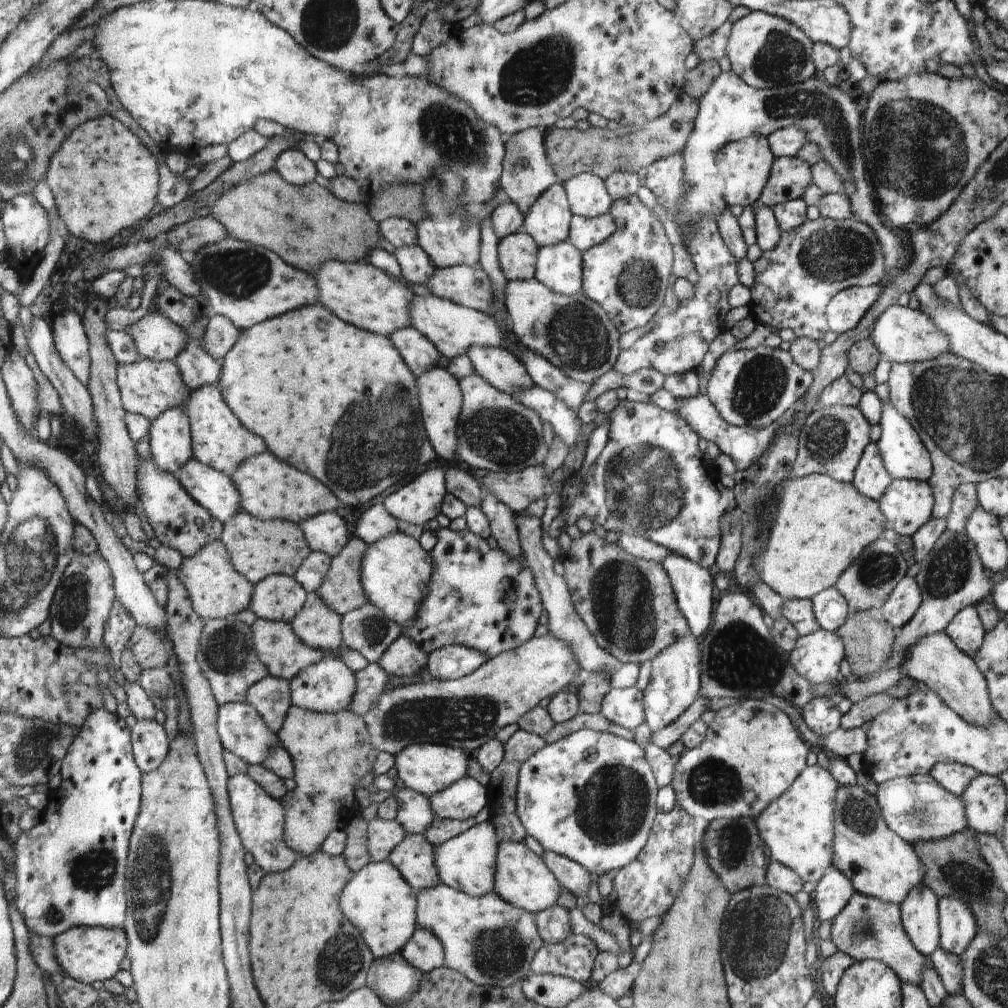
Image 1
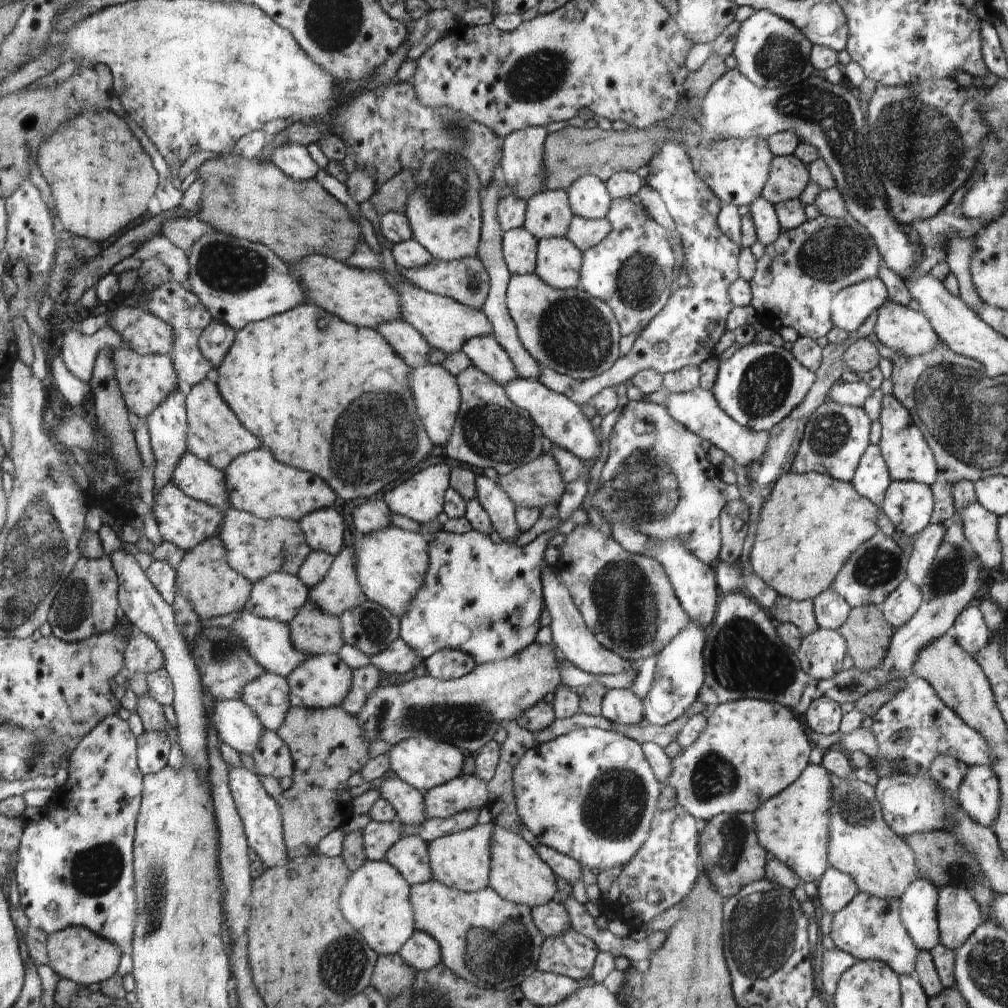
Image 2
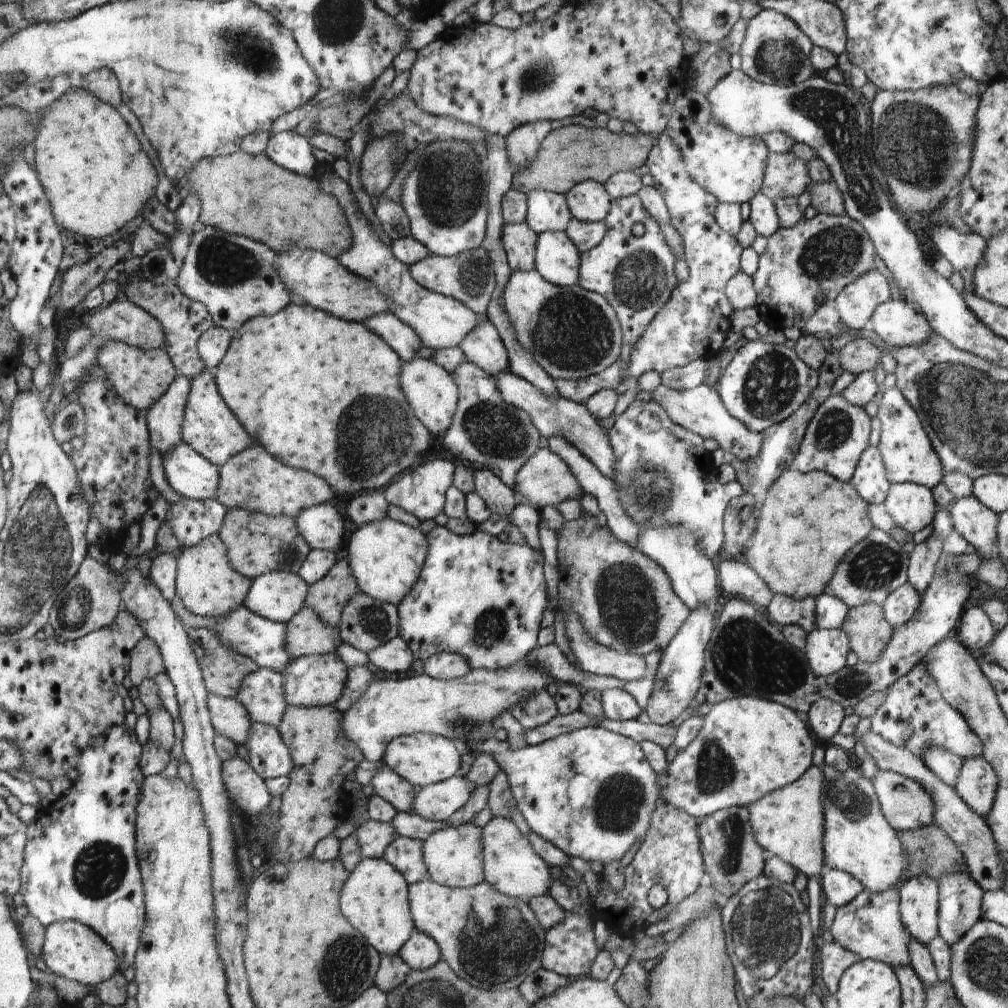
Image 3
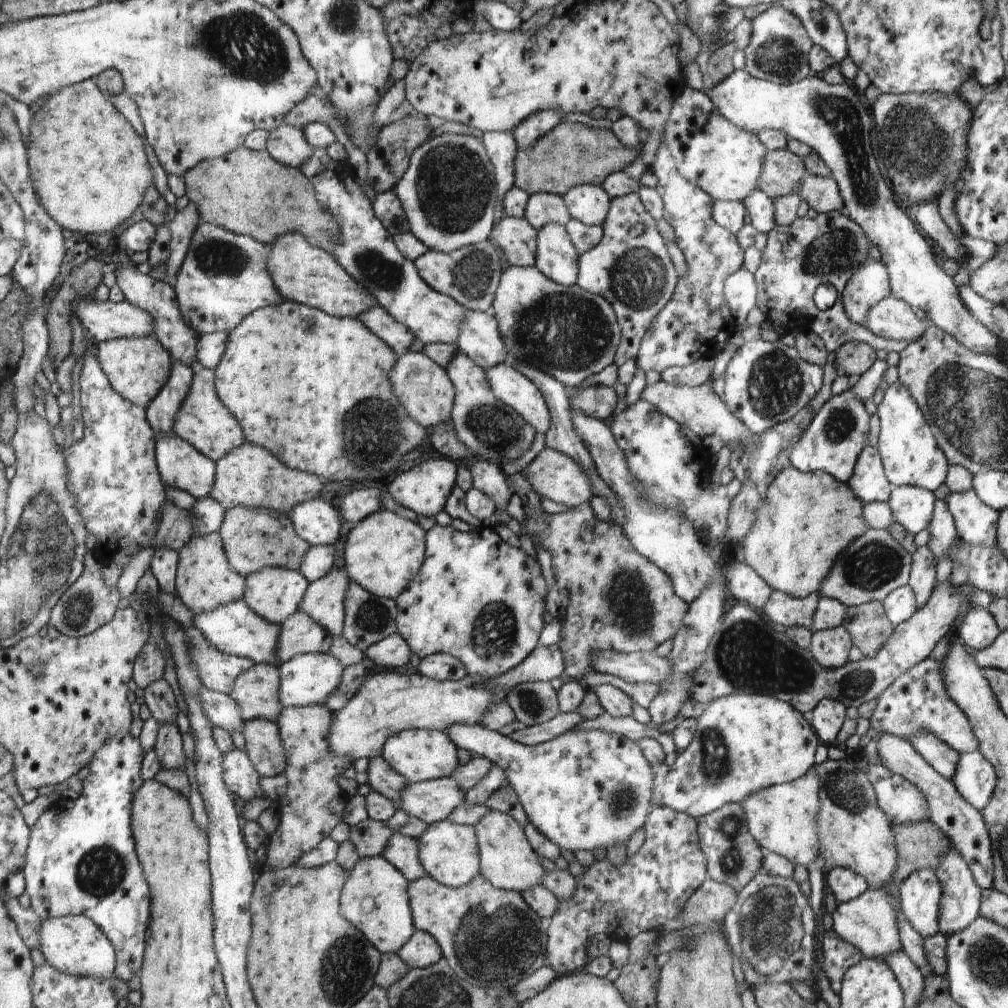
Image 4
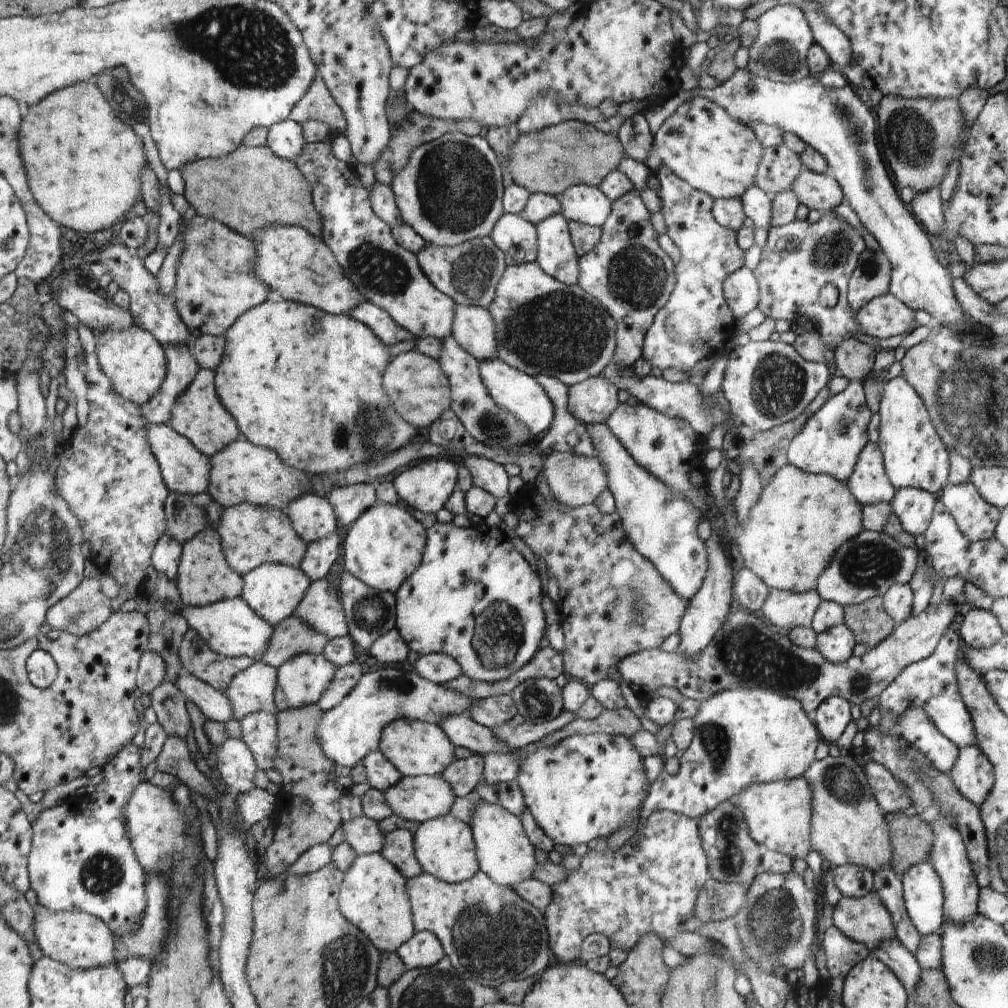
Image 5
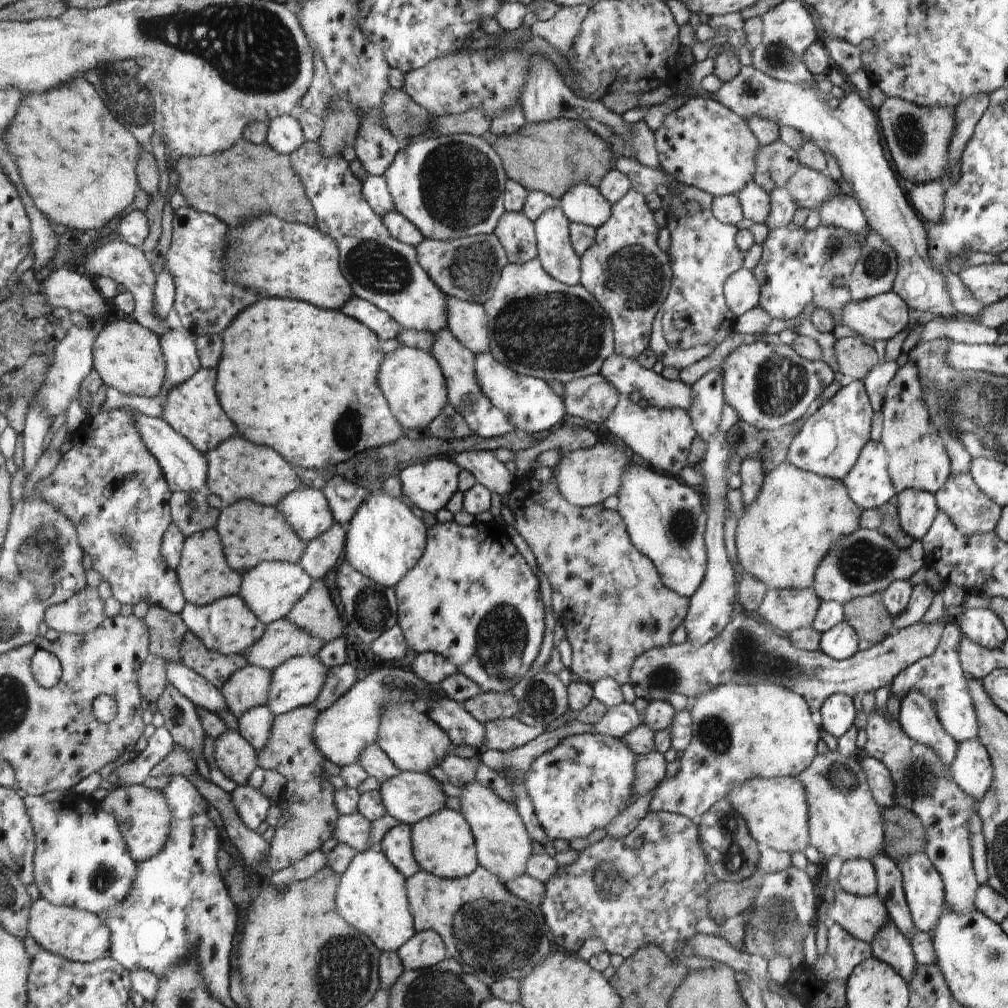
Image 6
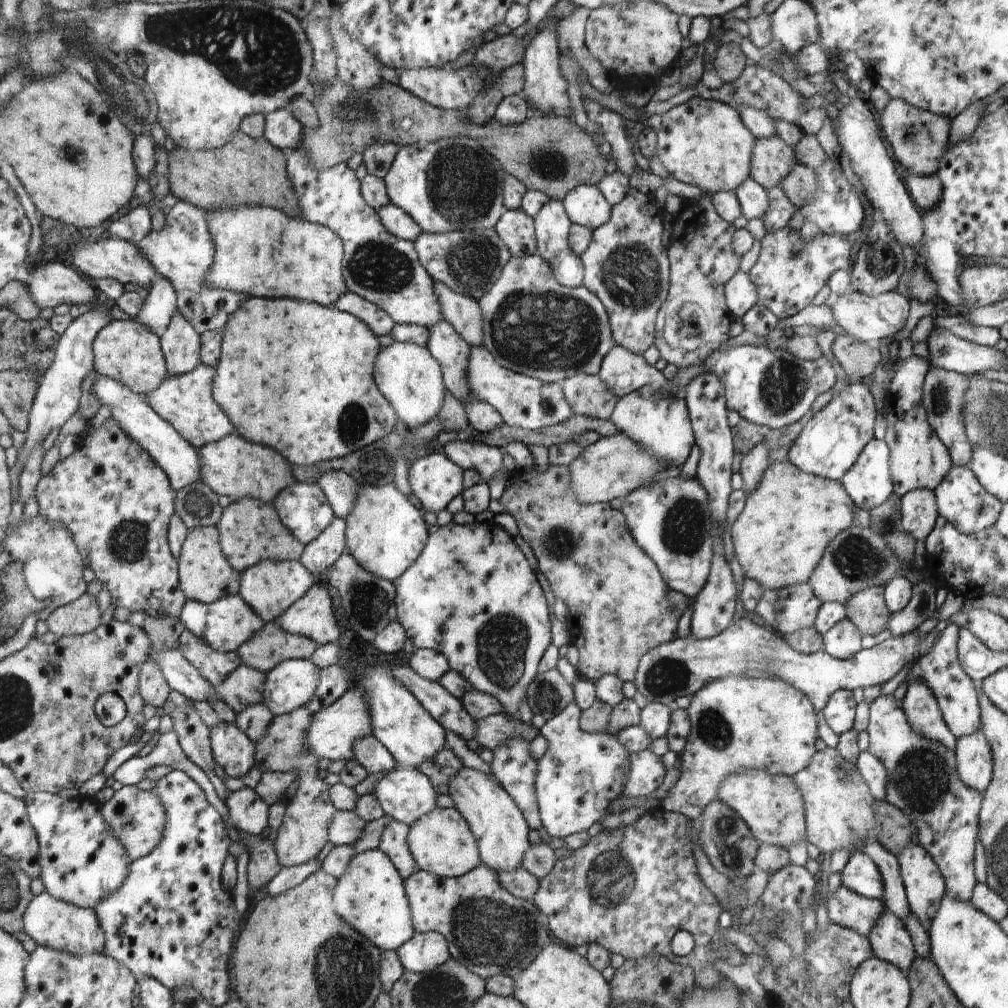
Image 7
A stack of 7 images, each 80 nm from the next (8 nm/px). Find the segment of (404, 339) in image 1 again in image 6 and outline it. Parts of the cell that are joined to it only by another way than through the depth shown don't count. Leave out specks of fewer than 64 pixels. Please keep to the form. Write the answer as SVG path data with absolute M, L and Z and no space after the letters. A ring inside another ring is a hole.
M354 296L351 300L348 300L348 303L344 304L344 307L339 310L366 325L382 340L396 338L402 332L402 326L397 324L396 320L393 320L386 312L358 297Z

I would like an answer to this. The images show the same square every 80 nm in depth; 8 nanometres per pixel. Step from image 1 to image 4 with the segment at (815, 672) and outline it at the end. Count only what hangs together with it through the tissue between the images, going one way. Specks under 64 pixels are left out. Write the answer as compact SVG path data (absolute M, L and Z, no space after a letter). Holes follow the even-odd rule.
M840 626L813 634L809 650L824 668L844 667L850 661L854 640L846 628Z

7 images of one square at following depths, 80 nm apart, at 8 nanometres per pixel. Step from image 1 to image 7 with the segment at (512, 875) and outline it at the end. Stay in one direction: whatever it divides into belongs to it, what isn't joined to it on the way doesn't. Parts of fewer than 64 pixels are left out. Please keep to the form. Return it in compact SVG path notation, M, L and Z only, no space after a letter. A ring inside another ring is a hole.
M462 766L462 770L448 786L448 793L454 806L463 814L471 826L471 832L478 838L479 854L483 865L490 869L512 872L520 868L528 851L528 822L523 810L514 798L504 790L495 778L486 776L480 770Z

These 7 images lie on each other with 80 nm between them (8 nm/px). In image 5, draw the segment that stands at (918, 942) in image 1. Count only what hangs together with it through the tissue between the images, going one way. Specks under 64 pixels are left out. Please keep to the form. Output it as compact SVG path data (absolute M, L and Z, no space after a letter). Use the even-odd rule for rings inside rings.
M930 861L910 866L901 875L904 903L912 925L922 935L938 933L944 924L942 878Z

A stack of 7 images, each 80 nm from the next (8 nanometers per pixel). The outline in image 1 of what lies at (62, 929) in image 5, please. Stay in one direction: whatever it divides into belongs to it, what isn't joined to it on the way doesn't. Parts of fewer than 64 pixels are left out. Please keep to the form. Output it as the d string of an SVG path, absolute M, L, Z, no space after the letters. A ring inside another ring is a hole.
M74 927L55 938L57 957L67 974L92 984L96 980L112 980L122 971L122 962L129 956L130 940L124 927Z

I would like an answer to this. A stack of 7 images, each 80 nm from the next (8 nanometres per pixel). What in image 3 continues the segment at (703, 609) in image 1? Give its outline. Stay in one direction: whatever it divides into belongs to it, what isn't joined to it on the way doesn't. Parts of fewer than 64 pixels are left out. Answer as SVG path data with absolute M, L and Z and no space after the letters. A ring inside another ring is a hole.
M670 525L640 530L639 543L636 547L664 569L680 600L683 600L691 611L698 609L698 606L702 606L706 600L716 600L720 596L718 592L719 574L716 574L712 566L713 562L710 562L710 559L698 550L698 541L691 532L685 528Z

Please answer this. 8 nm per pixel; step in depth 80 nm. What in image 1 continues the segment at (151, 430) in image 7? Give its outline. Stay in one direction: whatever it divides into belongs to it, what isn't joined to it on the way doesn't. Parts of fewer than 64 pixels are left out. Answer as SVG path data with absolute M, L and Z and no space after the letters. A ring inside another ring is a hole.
M192 459L176 476L188 489L188 492L191 492L191 495L212 513L215 523L220 524L220 527L224 523L228 523L242 510L241 494L238 492L236 484L233 483L231 477L200 462L198 459Z

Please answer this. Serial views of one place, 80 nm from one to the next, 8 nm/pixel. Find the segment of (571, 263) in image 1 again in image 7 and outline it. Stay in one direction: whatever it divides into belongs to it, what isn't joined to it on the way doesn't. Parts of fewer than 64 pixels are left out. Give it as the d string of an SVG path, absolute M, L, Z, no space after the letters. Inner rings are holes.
M549 198L533 220L535 221L535 237L538 238L538 251L544 256L544 260L548 260L548 264L552 266L556 280L564 287L581 289L586 270L581 258L572 252L571 246L568 244L573 223L567 216L563 202Z

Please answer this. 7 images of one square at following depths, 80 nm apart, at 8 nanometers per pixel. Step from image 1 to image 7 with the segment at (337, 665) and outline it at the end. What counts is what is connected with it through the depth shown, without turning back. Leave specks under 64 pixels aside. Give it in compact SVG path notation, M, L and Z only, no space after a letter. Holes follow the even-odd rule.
M289 659L266 676L263 704L273 716L307 706L319 687L320 668L310 659Z

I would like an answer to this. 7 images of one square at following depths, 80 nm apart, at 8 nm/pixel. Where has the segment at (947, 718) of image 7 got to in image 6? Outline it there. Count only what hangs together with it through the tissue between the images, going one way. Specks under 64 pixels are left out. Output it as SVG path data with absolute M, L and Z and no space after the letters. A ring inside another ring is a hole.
M950 620L944 628L940 643L936 651L928 657L914 662L911 666L904 668L891 683L891 695L900 701L910 690L920 690L934 704L934 710L938 714L938 720L942 728L956 740L972 740L979 735L978 714L975 710L975 700L971 696L969 678L963 672L962 662L959 660L959 643L962 634L958 630L957 623Z

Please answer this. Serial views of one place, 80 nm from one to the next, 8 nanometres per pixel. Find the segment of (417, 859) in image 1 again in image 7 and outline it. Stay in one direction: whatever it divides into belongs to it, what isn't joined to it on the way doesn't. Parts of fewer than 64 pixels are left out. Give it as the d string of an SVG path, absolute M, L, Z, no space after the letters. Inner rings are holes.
M392 820L384 829L378 845L378 849L387 853L403 877L408 877L418 870L406 842L408 828L406 824Z

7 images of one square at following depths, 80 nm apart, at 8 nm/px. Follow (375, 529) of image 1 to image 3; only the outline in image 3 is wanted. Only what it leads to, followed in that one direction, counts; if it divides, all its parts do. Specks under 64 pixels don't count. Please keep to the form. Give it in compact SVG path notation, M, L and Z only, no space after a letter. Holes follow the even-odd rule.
M377 491L361 493L360 496L355 496L348 504L347 514L360 528L360 526L363 527L368 523L385 519L389 505L384 494L380 494Z

